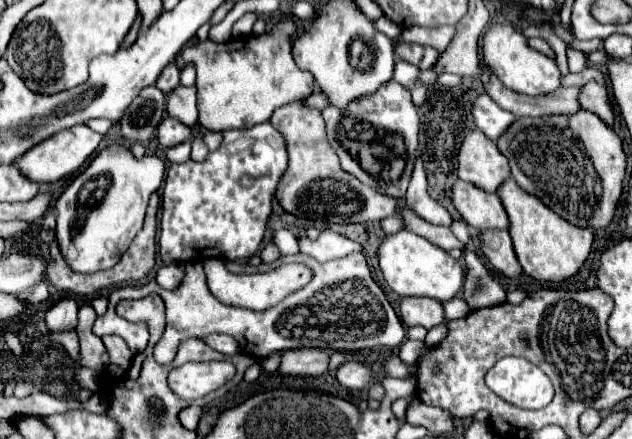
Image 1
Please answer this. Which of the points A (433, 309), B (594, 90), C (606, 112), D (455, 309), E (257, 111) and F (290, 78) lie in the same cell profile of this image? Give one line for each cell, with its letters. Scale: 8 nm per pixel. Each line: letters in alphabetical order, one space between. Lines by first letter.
A
B C
D
E F

